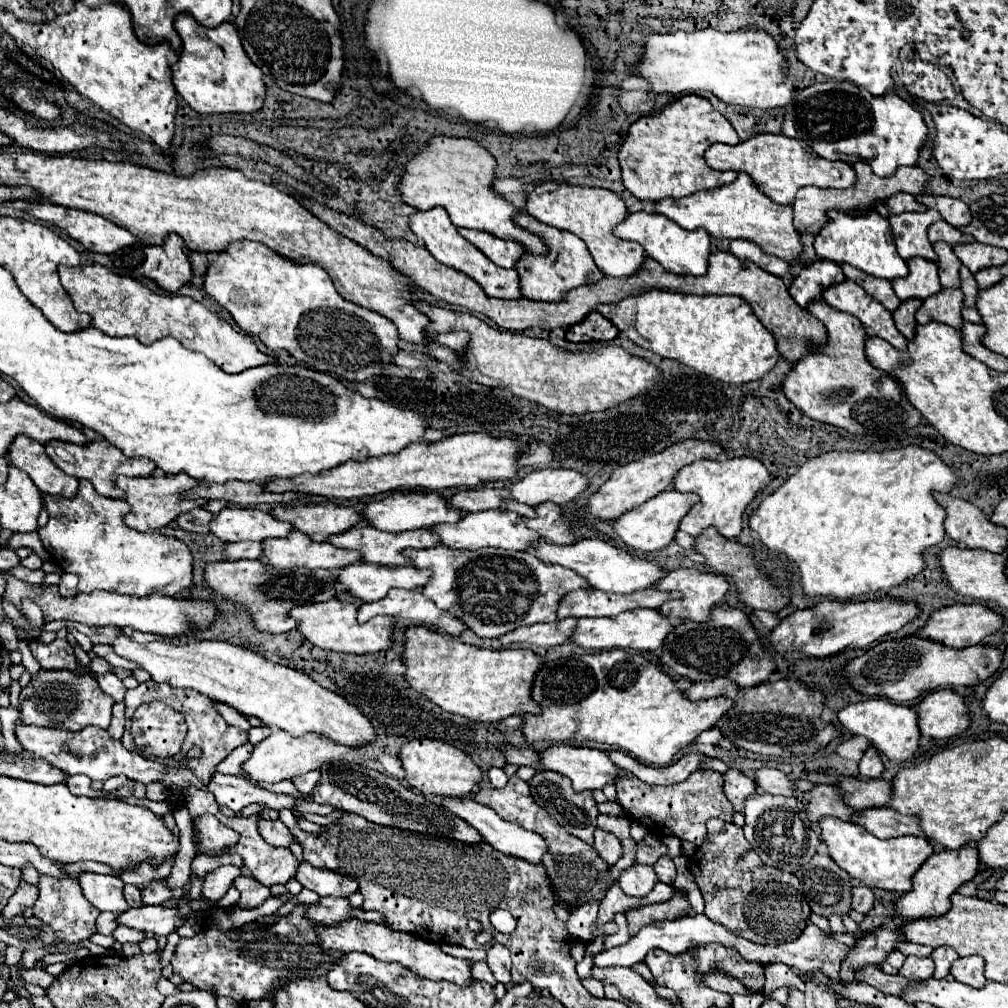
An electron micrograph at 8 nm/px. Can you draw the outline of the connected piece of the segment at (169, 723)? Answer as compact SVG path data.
M163 702L141 704L131 720L131 734L139 750L149 758L171 758L179 754L187 724L181 712Z

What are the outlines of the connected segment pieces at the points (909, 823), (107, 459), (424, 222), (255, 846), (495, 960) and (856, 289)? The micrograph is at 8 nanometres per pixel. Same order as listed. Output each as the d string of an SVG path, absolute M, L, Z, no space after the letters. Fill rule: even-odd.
M865 808L851 816L851 822L863 826L877 838L895 838L905 834L923 836L919 820L915 816L903 816L893 808Z
M53 440L49 442L47 446L47 454L49 458L69 476L75 476L75 478L85 478L89 480L95 490L101 494L101 496L107 496L107 498L125 498L125 492L117 488L115 480L117 476L131 476L131 478L145 478L145 476L153 476L157 466L153 460L147 460L147 458L139 458L139 460L127 460L127 456L123 456L123 452L111 448L111 444L107 444L105 440L95 440L87 446L77 446L77 444L69 444L69 442L59 442L59 440Z
M435 206L427 212L415 212L415 216L411 216L409 220L409 228L413 230L413 234L417 238L421 238L425 242L425 248L445 266L451 266L467 276L471 276L475 282L481 284L481 288L485 290L487 296L491 298L521 298L519 292L519 276L515 270L503 270L495 264L491 264L491 260L487 260L487 256L483 256L483 252L479 252L475 246L471 246L467 240L463 240L463 236L459 236L457 228L451 224L447 212L443 212L443 208Z
M259 816L237 818L237 832L241 834L241 840L235 844L235 848L229 848L227 852L241 854L245 866L261 884L285 884L289 878L295 876L299 862L289 848L269 846L255 828L257 820Z
M493 944L487 950L487 964L497 982L509 986L511 984L511 956L509 950L501 944Z
M845 280L841 284L825 288L823 300L837 310L857 316L869 336L879 336L893 344L897 350L905 348L907 338L895 328L891 312L873 296L869 296L857 282Z

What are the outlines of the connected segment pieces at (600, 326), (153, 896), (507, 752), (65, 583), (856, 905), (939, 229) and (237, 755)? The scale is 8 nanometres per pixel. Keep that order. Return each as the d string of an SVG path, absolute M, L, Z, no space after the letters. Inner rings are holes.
M599 312L587 314L581 322L567 328L565 338L569 342L593 342L593 340L613 340L619 330Z
M153 880L151 886L141 892L141 902L145 906L149 906L149 904L163 904L163 902L167 902L173 898L173 894L161 882L157 882L157 880Z
M507 744L507 746L503 746L503 756L507 758L507 762L509 762L509 764L539 768L537 752L535 752L533 748L515 748L513 744Z
M63 574L61 582L59 582L59 592L63 596L75 596L77 594L77 590L75 590L77 582L79 582L79 578L75 574Z
M855 884L851 888L851 908L861 912L861 914L867 914L873 908L873 892L871 892L871 888L867 888L863 884Z
M939 220L939 222L935 222L935 224L929 226L929 240L931 240L931 242L945 240L945 242L949 242L951 246L953 246L953 244L959 244L959 242L975 242L973 236L963 234L961 230L957 230L955 226L947 224L945 220Z
M243 744L239 748L235 748L221 764L217 764L217 772L219 774L235 774L235 776L243 776L243 772L239 772L243 760L247 760L247 756L253 752L253 744Z

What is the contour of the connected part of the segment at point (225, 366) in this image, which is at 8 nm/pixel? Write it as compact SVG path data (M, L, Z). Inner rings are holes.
M99 264L79 268L59 266L59 276L75 308L79 312L87 312L93 318L93 326L109 336L133 336L141 344L151 344L159 338L173 336L185 348L203 352L209 360L213 360L221 370L229 374L239 374L247 368L277 362L277 358L259 352L249 334L243 334L231 328L227 322L221 322L221 318L213 310L207 310L203 304L195 302L189 296L155 294L139 284L139 280L117 276Z

